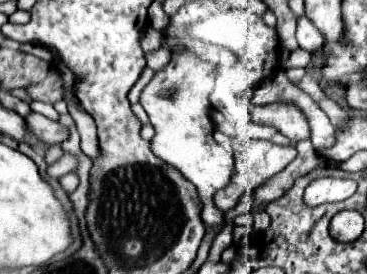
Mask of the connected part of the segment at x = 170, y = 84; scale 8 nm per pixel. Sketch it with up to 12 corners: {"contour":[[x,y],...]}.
{"contour":[[171,52],[141,92],[151,150],[197,186],[207,226],[233,158],[209,112],[215,66]]}

